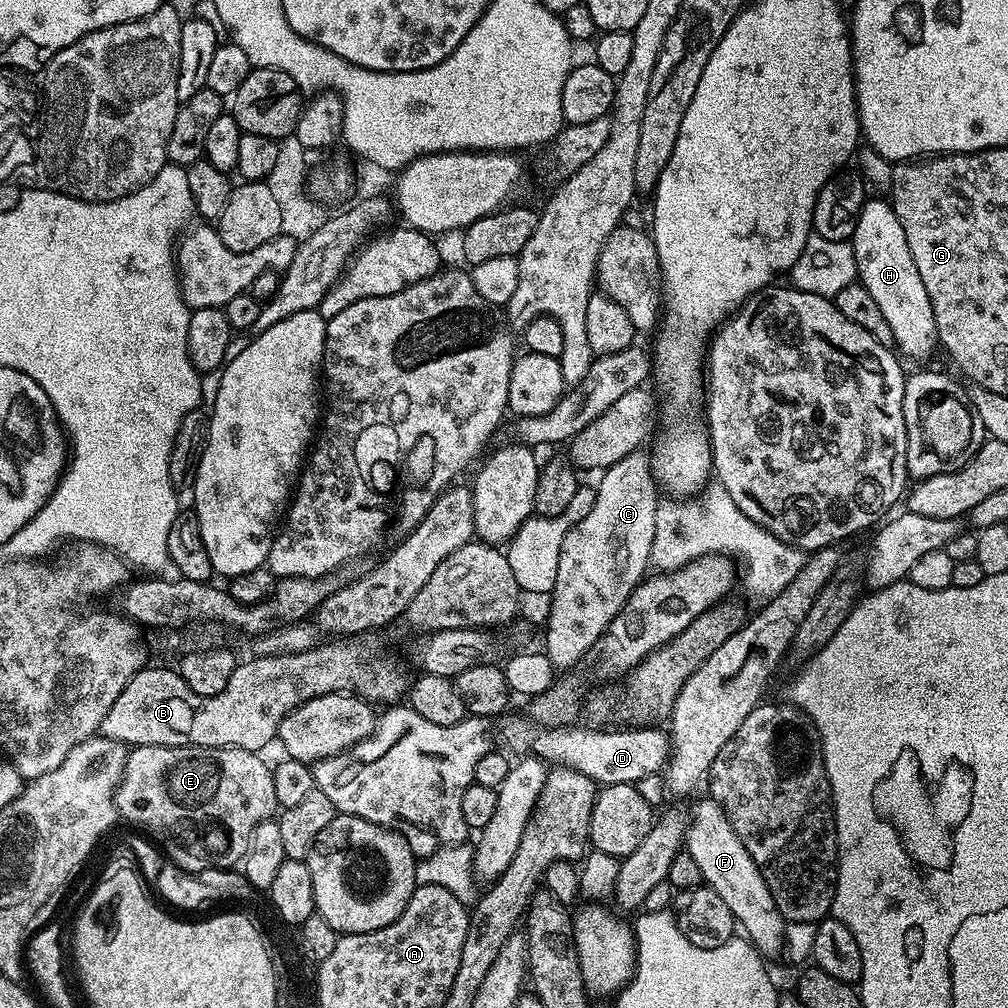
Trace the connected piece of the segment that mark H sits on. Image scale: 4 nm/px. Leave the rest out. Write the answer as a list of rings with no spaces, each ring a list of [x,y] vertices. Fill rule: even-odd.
[[[865,199],[850,243],[859,283],[864,284],[874,302],[878,302],[882,315],[890,325],[890,334],[894,334],[894,345],[899,355],[924,360],[932,351],[937,351],[934,310],[926,295],[926,286],[922,286],[918,266],[914,266],[910,246],[906,246],[906,230],[902,230],[902,222],[898,222],[898,214],[894,214],[887,199]]]

